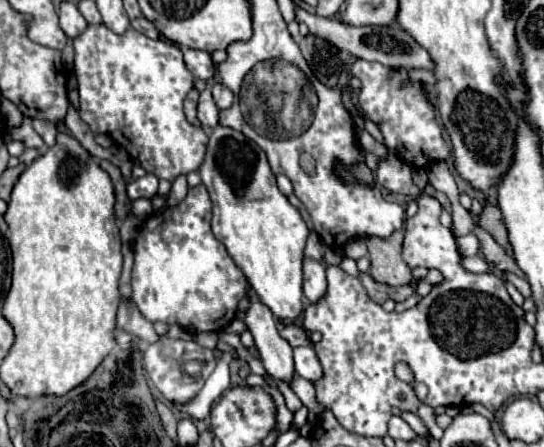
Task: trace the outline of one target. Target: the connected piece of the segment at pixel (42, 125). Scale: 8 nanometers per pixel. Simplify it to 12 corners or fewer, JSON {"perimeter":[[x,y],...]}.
{"perimeter":[[35,119],[33,129],[47,147],[55,145],[57,127],[51,121]]}

